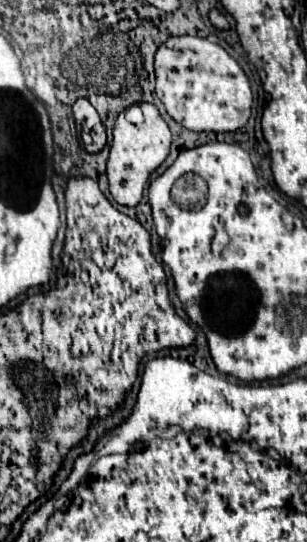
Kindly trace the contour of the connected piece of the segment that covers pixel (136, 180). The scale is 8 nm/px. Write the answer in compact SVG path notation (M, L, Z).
M142 102L140 104L144 112L142 124L130 124L124 118L124 112L118 114L114 124L114 140L110 146L110 158L108 158L108 180L110 180L110 194L118 204L124 206L136 206L142 200L144 186L150 178L150 174L166 160L170 152L170 128L160 116L158 108L154 104Z

